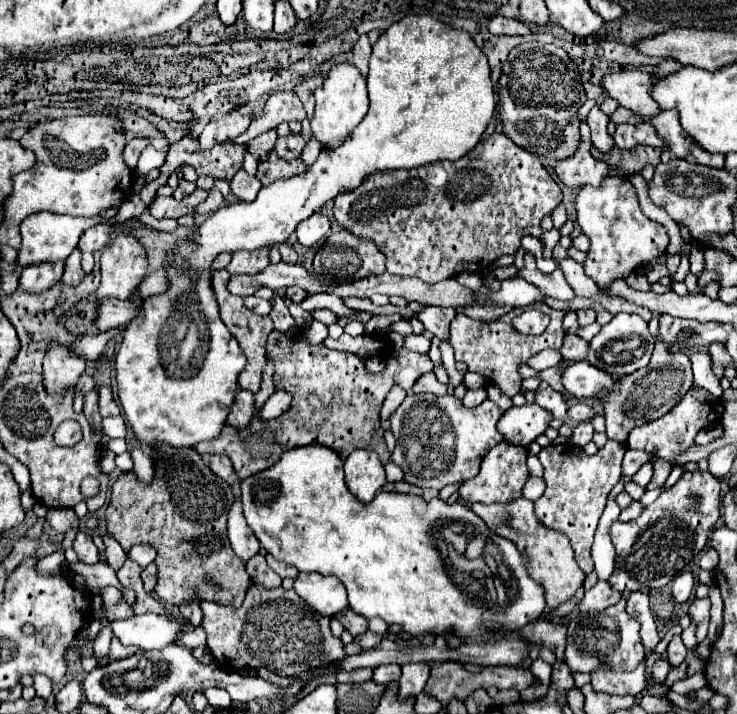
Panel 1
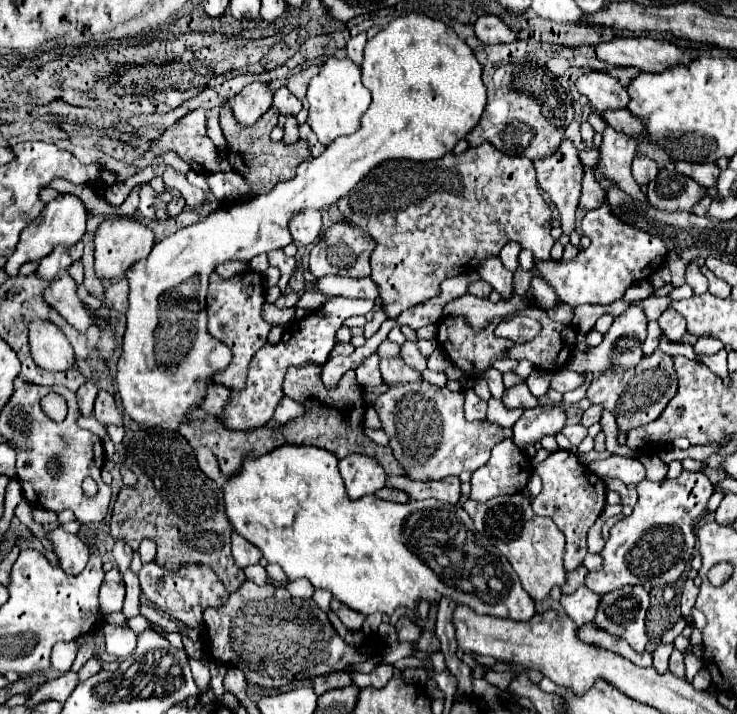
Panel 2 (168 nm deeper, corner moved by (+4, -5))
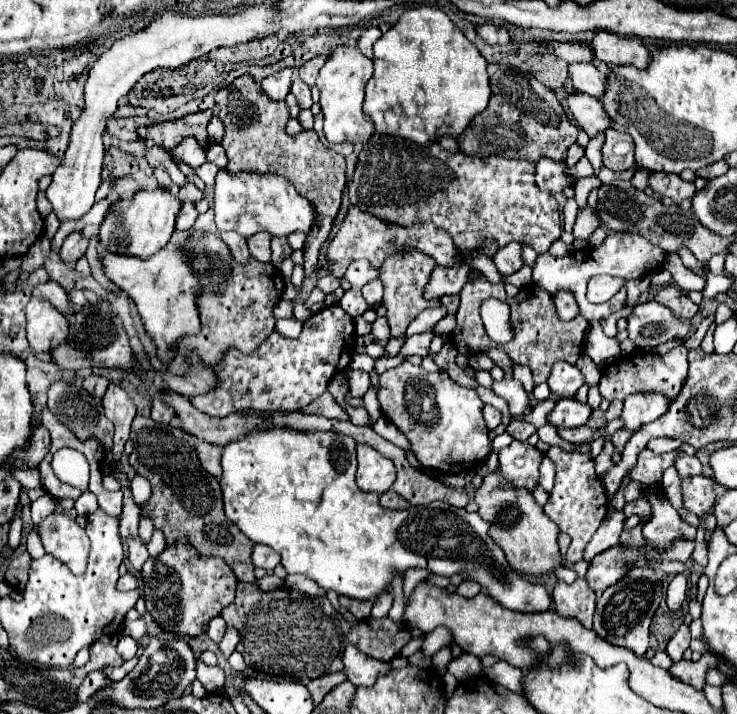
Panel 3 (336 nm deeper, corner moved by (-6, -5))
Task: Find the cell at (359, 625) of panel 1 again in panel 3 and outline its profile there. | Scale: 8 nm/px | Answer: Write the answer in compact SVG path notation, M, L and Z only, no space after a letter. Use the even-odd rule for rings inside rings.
M340 596L340 604L344 608L348 608L354 614L354 618L366 620L366 618L370 618L370 610L374 606L374 600L354 600L348 596Z

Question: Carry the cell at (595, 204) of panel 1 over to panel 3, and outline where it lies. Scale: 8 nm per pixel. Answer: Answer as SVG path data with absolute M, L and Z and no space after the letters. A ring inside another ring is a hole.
M612 232L594 250L580 250L580 252L574 252L574 254L568 254L568 256L562 256L562 258L552 256L550 252L538 254L536 264L534 264L534 272L532 272L532 280L540 288L548 290L550 294L556 294L558 290L572 292L576 302L578 302L578 306L580 306L580 314L586 320L606 320L610 314L614 314L614 312L624 308L624 304L626 304L626 288L620 288L614 294L614 298L610 298L604 304L592 304L586 298L588 280L592 276L598 276L598 274L610 274L610 276L618 276L618 278L624 278L624 280L640 278L640 276L646 276L648 272L658 270L664 264L664 258L666 258L666 252L660 250L660 246L652 246L652 242L648 242L646 238L640 238L638 234L628 234L628 232L620 232L620 234Z

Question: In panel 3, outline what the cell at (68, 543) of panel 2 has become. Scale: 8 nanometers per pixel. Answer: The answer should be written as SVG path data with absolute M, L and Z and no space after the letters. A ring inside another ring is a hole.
M50 514L40 524L40 538L48 554L62 560L72 574L82 574L88 566L90 542L84 532L74 520L62 514Z

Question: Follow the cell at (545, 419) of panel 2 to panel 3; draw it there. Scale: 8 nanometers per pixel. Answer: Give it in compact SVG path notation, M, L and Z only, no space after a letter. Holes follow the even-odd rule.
M562 398L548 414L548 424L552 424L554 428L578 428L588 422L590 412L592 408L588 404L582 404L574 398Z

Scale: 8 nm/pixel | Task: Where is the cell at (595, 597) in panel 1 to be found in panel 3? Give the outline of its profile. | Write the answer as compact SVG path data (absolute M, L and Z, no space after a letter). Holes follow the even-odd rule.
M576 578L574 584L558 582L554 588L554 610L562 616L580 620L586 628L592 628L596 594L594 590L588 590L588 582L584 582L584 578Z

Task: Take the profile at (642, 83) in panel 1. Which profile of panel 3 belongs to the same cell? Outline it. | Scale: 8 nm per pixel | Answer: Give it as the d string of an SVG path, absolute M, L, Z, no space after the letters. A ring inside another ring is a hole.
M584 62L570 64L568 70L570 70L570 80L578 92L590 94L596 100L604 96L608 74L600 72L594 64L584 64Z

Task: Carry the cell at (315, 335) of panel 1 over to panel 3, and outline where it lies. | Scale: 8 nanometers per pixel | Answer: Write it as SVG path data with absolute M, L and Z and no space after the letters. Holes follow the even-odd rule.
M340 304L328 306L310 316L304 322L304 330L298 338L282 338L274 332L254 354L242 354L230 350L216 366L220 378L218 388L204 396L194 396L190 402L208 416L228 416L236 410L300 410L312 404L326 390L326 382L334 378L336 372L346 370L352 360L352 348L356 346L354 318L344 312Z

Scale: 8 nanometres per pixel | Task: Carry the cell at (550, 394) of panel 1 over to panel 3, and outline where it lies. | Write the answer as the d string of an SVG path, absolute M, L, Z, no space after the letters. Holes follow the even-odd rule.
M500 380L500 382L494 382L494 392L498 396L502 396L508 406L510 406L510 412L512 416L522 416L526 408L530 408L530 398L528 398L528 392L524 390L524 386L516 380Z

